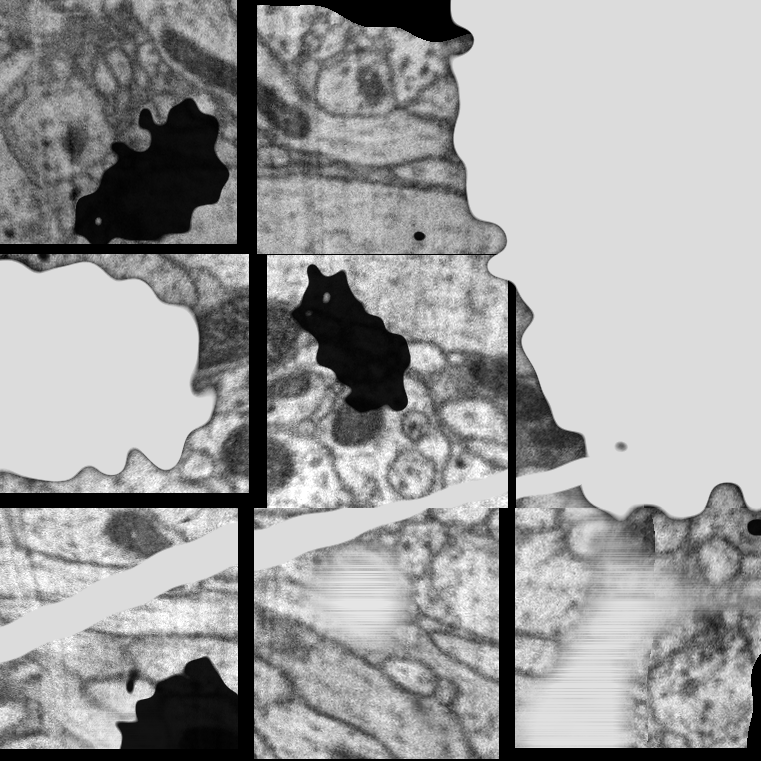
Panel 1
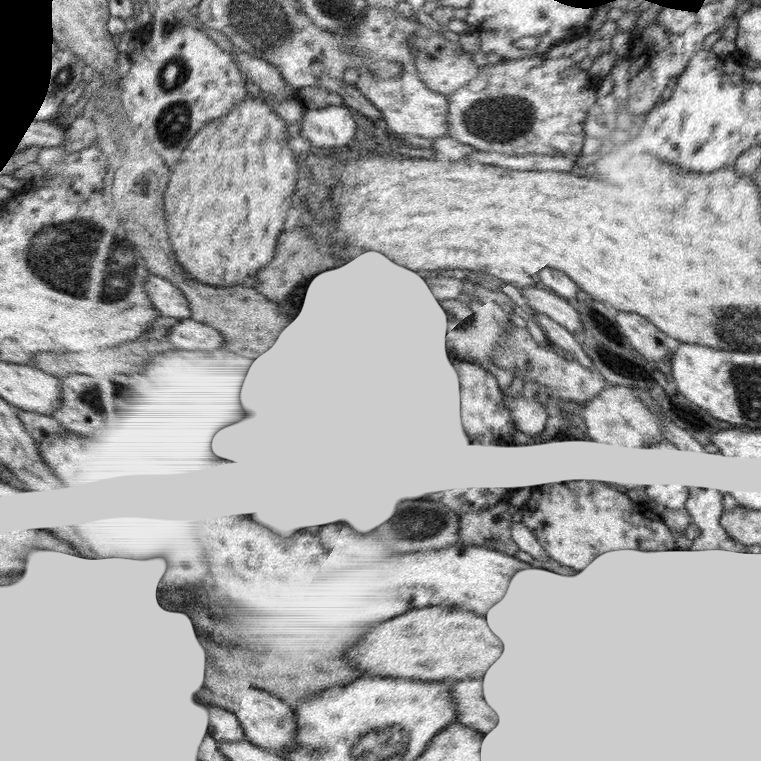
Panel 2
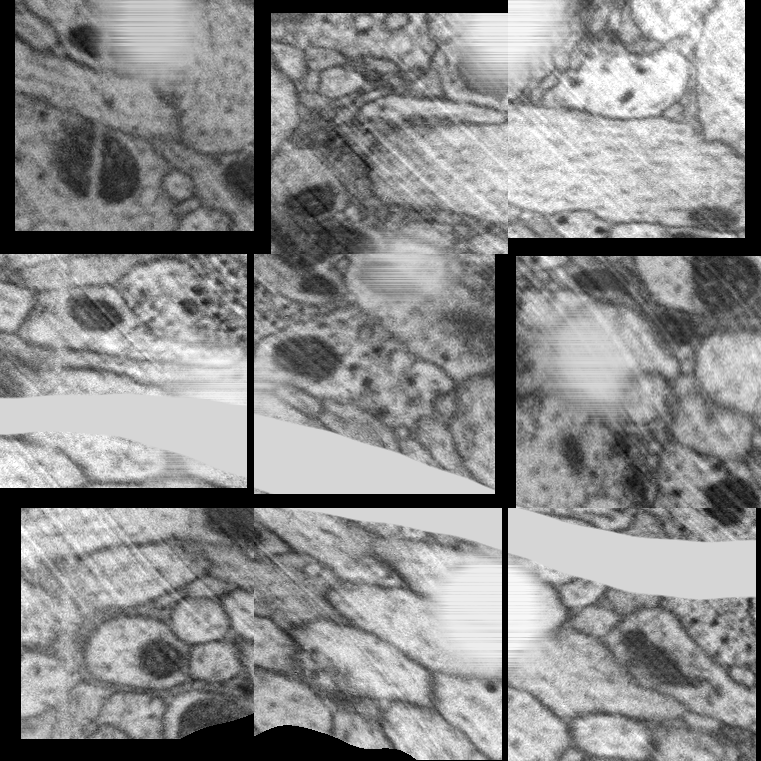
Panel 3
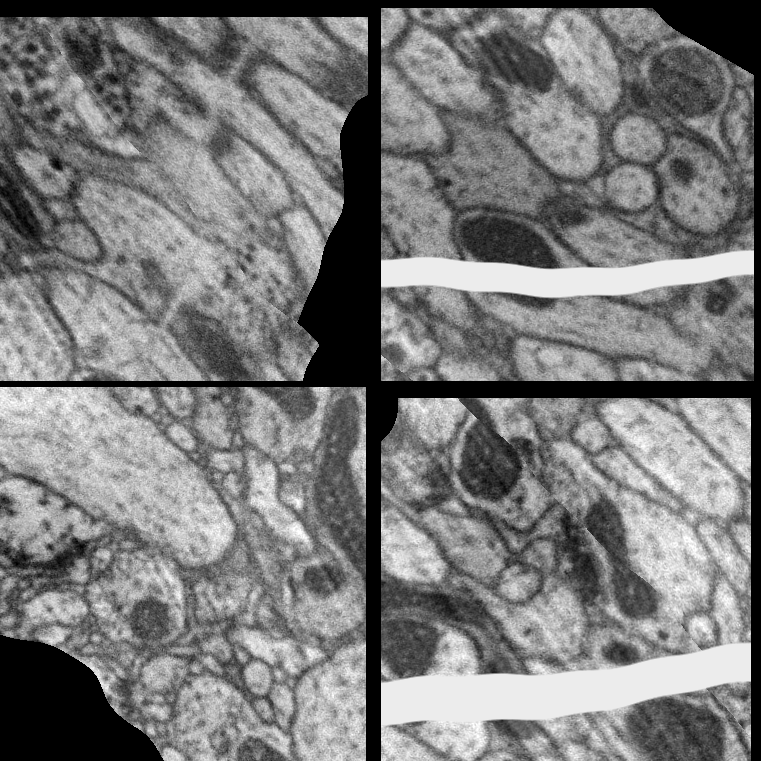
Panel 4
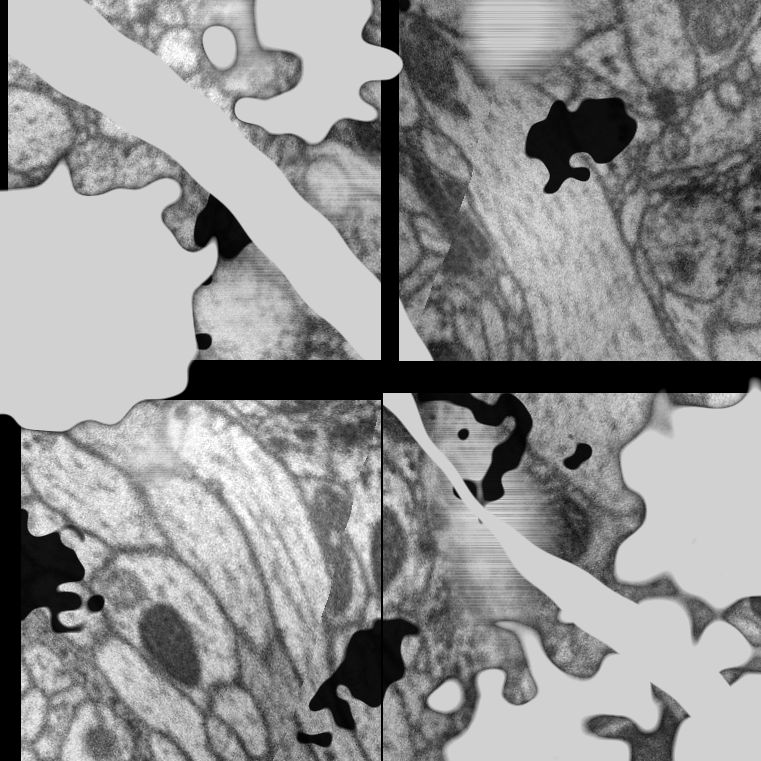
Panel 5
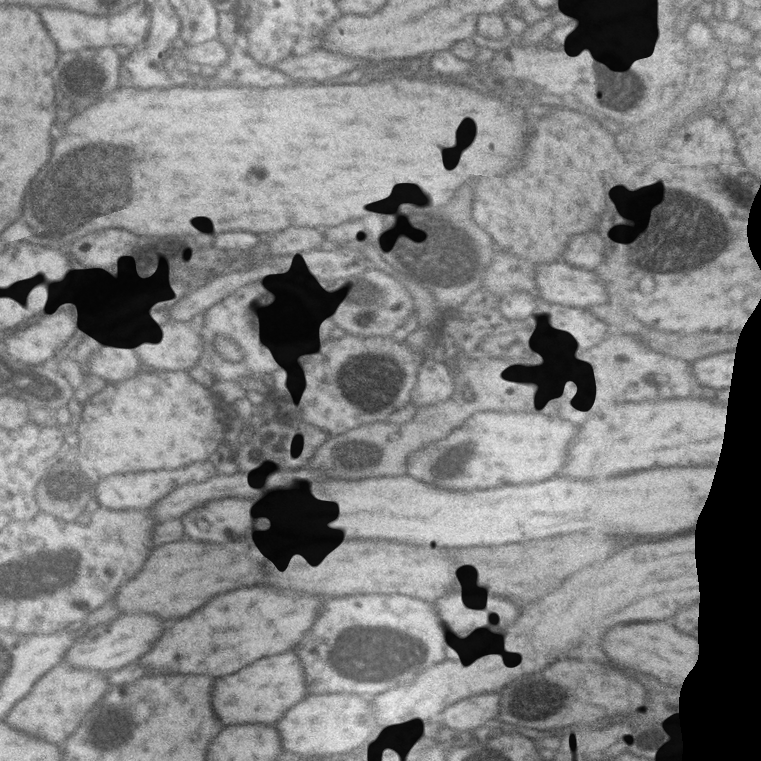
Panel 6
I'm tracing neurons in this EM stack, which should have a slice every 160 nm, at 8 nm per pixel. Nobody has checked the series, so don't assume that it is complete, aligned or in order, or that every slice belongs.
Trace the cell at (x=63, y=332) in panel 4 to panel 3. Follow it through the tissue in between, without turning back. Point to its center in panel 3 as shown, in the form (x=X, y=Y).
(x=228, y=70)

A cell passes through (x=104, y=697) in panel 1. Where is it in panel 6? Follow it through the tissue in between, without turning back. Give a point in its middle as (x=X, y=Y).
(x=457, y=612)

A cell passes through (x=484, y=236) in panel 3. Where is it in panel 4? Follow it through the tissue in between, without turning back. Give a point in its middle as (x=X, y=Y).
(x=211, y=420)

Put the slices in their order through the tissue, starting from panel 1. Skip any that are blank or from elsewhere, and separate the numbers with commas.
1, 6, 5, 2, 3, 4

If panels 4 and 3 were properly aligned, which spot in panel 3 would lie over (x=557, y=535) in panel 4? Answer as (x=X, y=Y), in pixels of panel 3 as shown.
(x=648, y=466)

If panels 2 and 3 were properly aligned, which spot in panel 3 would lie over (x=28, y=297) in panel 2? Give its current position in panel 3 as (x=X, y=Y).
(x=29, y=200)

